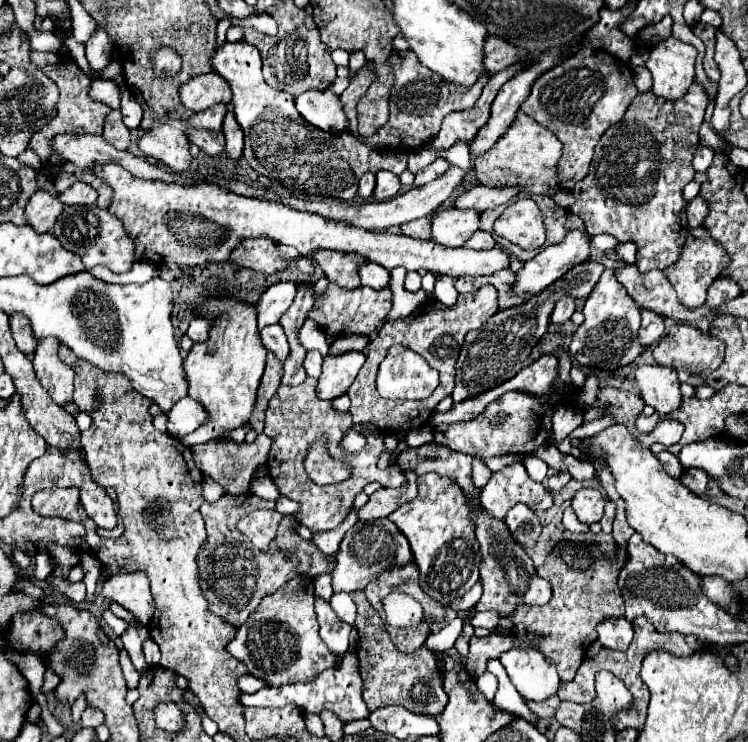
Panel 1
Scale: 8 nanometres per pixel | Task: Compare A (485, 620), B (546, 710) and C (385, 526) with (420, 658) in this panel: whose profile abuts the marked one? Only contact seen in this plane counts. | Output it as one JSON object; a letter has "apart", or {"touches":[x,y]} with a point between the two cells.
{"A":"apart","B":"apart","C":{"touches":[356,590]}}

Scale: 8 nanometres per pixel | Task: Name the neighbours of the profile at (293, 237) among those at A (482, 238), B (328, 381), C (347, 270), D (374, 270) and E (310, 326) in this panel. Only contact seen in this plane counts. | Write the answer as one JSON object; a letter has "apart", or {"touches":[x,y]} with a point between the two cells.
{"A":{"touches":[477,249]},"B":"apart","C":{"touches":[345,251]},"D":{"touches":[380,265]},"E":"apart"}

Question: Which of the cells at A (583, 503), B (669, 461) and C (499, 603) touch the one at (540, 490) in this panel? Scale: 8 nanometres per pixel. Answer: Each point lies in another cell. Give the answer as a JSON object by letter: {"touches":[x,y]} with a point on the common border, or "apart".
{"A":"apart","B":"apart","C":{"touches":[489,513]}}

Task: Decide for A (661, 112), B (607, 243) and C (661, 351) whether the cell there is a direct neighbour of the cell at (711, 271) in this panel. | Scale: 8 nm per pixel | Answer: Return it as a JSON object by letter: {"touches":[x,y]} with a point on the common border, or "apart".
{"A":{"touches":[681,252]},"B":"apart","C":"apart"}

